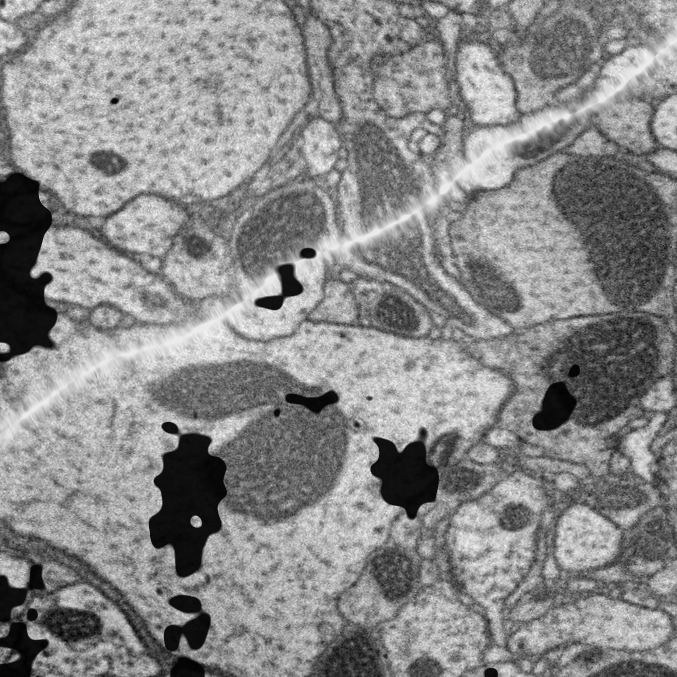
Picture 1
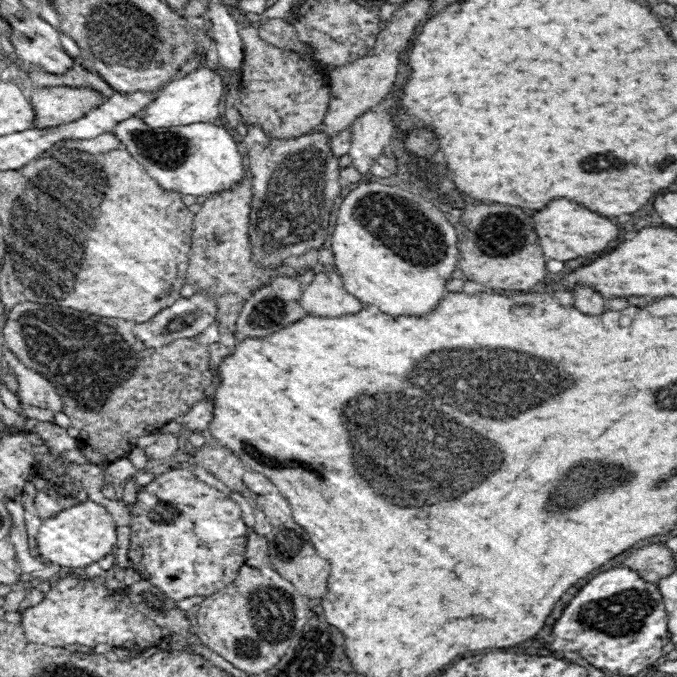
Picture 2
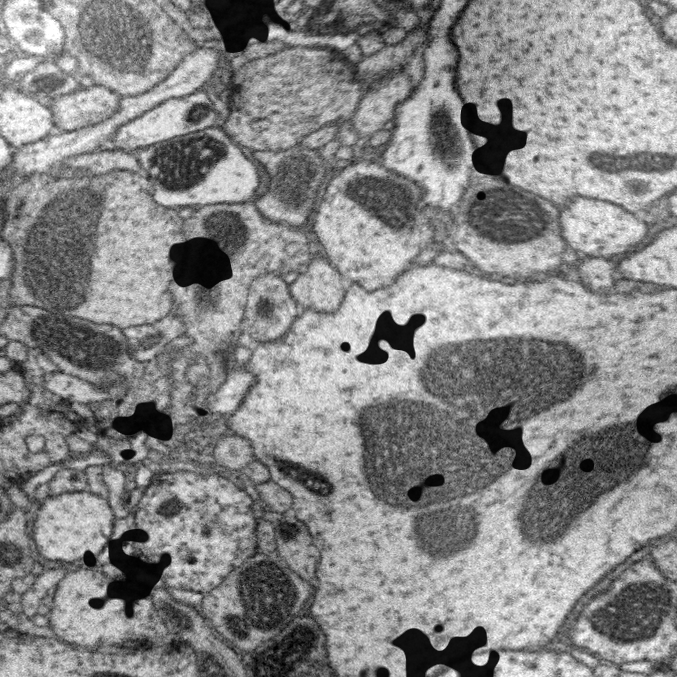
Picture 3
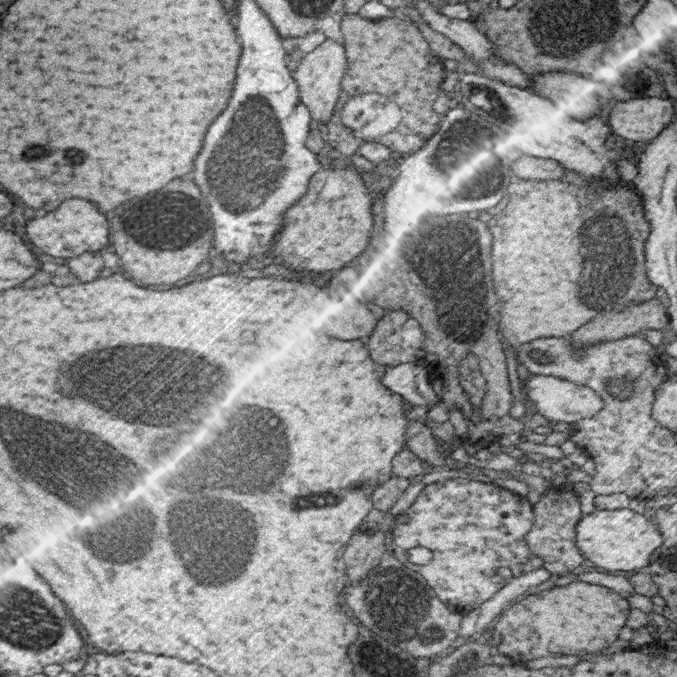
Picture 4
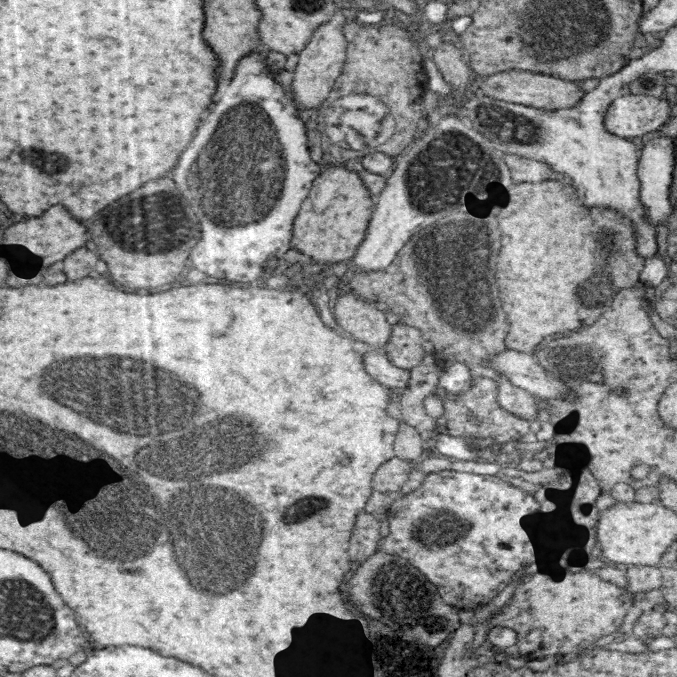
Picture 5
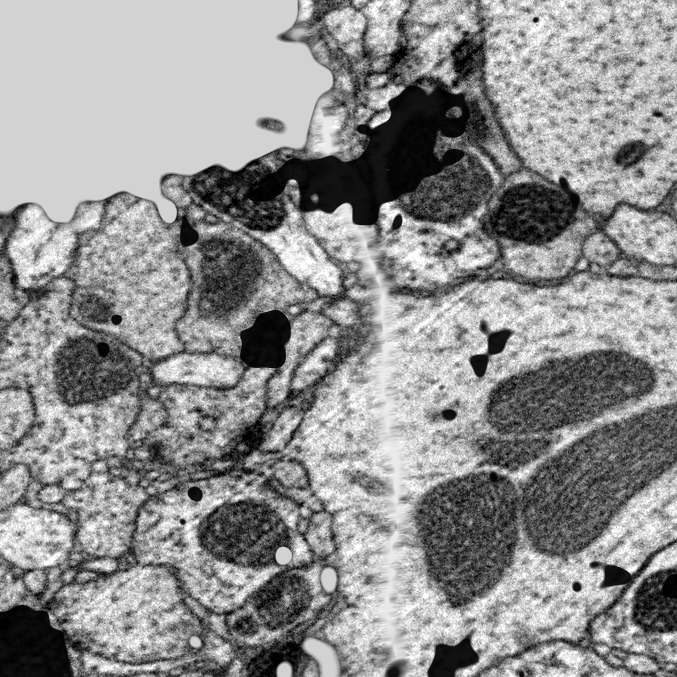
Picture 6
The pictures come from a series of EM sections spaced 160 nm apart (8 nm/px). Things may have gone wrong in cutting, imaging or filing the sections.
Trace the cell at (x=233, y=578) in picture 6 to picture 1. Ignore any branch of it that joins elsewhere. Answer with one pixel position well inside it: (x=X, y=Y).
(x=489, y=546)

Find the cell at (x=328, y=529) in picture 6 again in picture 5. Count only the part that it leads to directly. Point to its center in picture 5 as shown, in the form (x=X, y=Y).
(x=365, y=531)

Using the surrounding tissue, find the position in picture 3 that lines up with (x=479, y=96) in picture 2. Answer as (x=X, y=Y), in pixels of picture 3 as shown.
(x=491, y=81)

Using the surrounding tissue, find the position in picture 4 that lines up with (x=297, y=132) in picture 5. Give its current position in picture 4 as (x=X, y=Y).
(x=304, y=126)

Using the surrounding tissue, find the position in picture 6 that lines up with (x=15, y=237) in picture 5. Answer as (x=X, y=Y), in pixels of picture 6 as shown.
(x=660, y=230)

